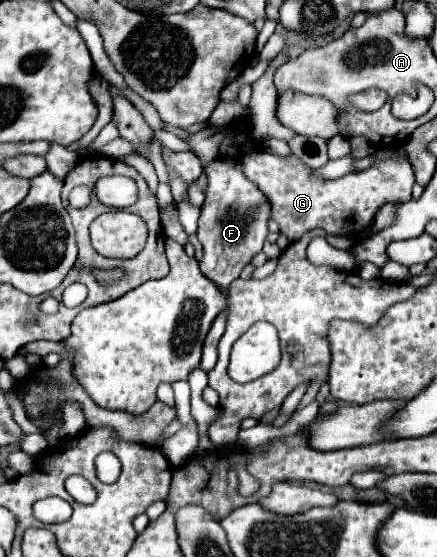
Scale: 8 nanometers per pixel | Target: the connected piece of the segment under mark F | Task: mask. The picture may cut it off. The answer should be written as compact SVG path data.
M214 160L204 172L208 176L208 190L198 220L198 240L204 248L200 270L220 290L228 290L230 282L240 276L252 256L262 250L268 234L268 202L260 190L244 178L242 164L236 160Z

